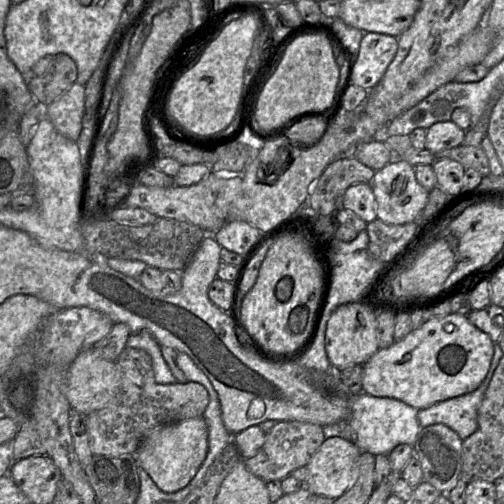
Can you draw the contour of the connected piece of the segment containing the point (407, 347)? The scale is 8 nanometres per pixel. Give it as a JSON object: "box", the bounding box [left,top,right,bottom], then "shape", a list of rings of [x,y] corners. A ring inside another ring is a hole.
{"box":[362,313,497,410],"shape":[[[451,313],[444,317],[432,318],[418,329],[412,330],[403,339],[395,341],[390,347],[379,349],[367,362],[363,364],[362,391],[375,397],[389,397],[397,399],[415,408],[416,410],[425,409],[434,405],[435,403],[470,393],[480,386],[488,373],[493,358],[494,343],[497,342],[493,342],[488,334],[479,330],[469,322],[467,315]]]}

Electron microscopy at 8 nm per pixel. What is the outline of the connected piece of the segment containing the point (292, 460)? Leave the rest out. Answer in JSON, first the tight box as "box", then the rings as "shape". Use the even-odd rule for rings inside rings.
{"box":[262,420,324,482],"shape":[[[296,420],[278,421],[266,433],[262,450],[269,460],[265,482],[282,480],[295,469],[306,466],[324,442],[323,426]]]}

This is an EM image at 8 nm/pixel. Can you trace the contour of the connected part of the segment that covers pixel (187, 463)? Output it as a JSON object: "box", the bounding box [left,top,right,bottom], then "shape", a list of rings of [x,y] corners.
{"box":[135,416,208,492],"shape":[[[202,416],[168,423],[151,430],[137,449],[135,459],[164,492],[184,488],[194,477],[206,457],[208,429]]]}

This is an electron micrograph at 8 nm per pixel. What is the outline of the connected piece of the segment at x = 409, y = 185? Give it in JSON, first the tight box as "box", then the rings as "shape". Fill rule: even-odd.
{"box":[369,160,429,224],"shape":[[[404,160],[390,161],[375,171],[369,182],[376,200],[376,216],[386,224],[404,224],[413,221],[424,209],[429,191],[418,183],[414,166]]]}

